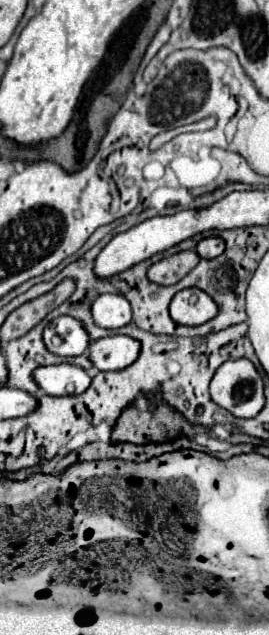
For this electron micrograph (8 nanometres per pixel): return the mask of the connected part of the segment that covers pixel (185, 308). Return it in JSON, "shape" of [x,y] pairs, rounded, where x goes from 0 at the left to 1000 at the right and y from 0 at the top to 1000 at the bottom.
{"shape":[[[729,452],[654,461],[632,477],[632,499],[669,512],[751,512],[796,502],[803,493],[796,471]]]}

